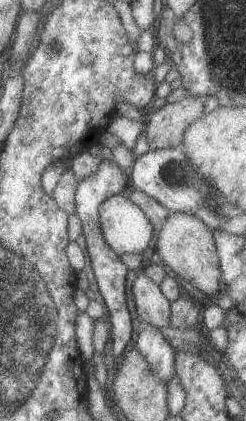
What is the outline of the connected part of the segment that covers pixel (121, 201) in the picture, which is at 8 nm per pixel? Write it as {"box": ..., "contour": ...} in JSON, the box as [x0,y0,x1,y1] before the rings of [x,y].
{"box":[100,192,154,255],"contour":[[[126,192],[107,198],[100,205],[100,216],[103,233],[108,244],[120,255],[128,253],[141,254],[148,246],[151,246],[154,238],[154,226],[151,219],[138,206]]]}

